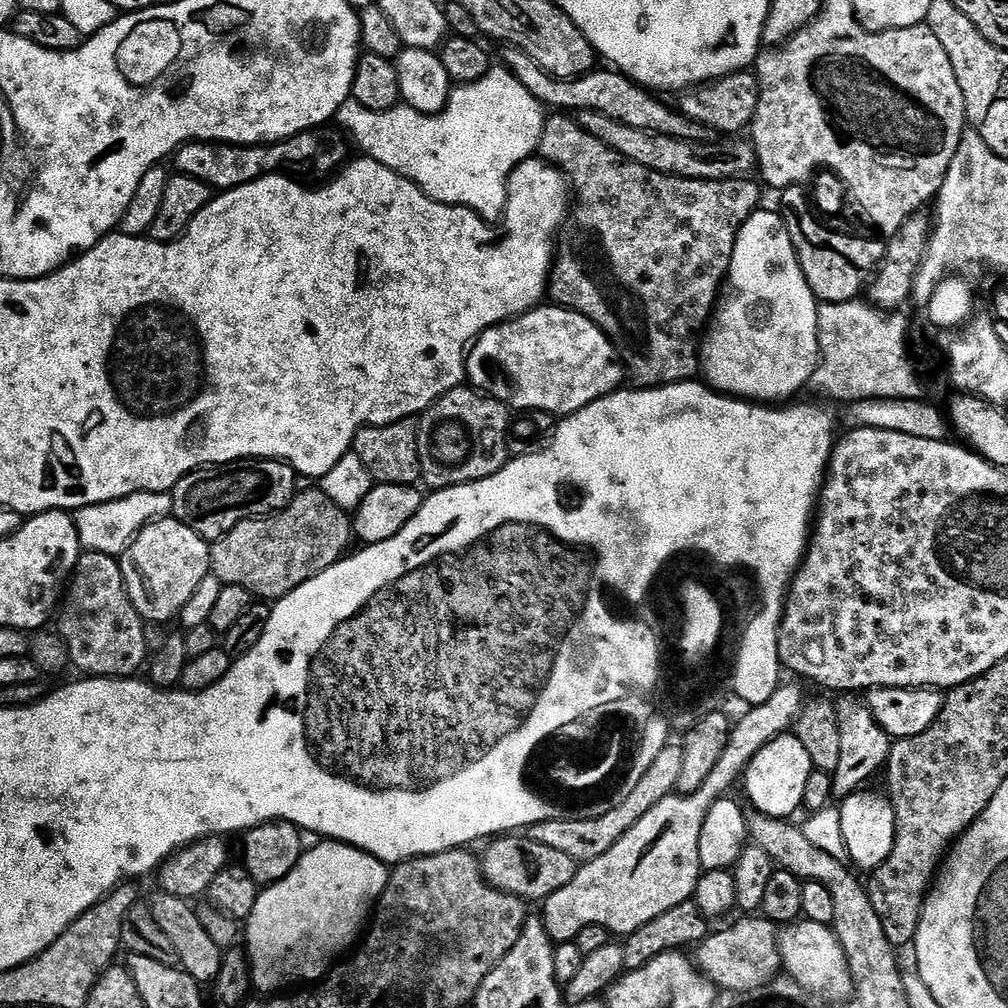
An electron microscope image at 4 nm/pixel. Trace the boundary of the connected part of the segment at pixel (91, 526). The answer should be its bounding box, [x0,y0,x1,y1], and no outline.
[74,492,172,557]

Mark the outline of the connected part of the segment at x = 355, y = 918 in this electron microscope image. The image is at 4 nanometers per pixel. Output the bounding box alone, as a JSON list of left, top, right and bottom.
[246,838,389,994]

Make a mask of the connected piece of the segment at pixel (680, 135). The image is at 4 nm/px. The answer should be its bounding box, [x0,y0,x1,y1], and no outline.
[503,46,710,141]

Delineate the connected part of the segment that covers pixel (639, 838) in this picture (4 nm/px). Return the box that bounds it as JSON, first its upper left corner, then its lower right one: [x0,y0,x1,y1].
[542,683,806,942]

